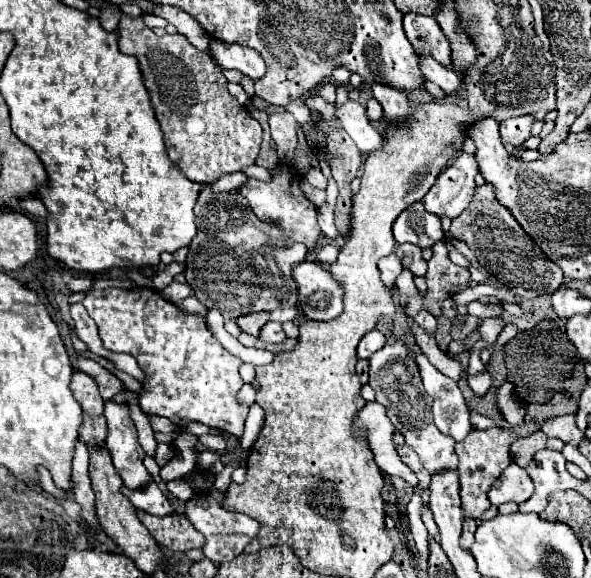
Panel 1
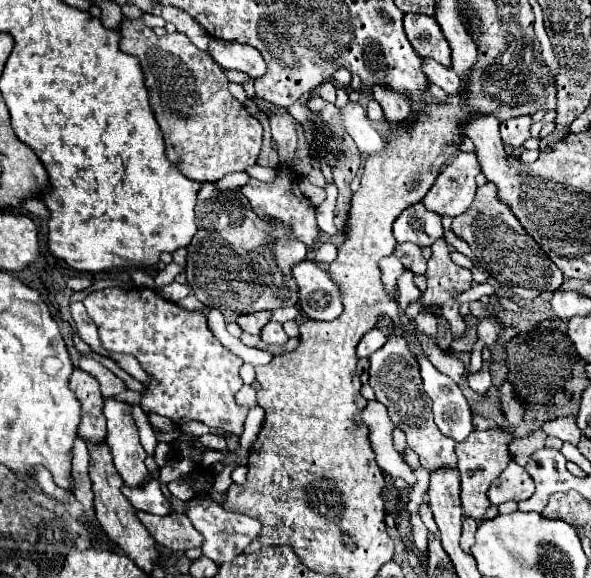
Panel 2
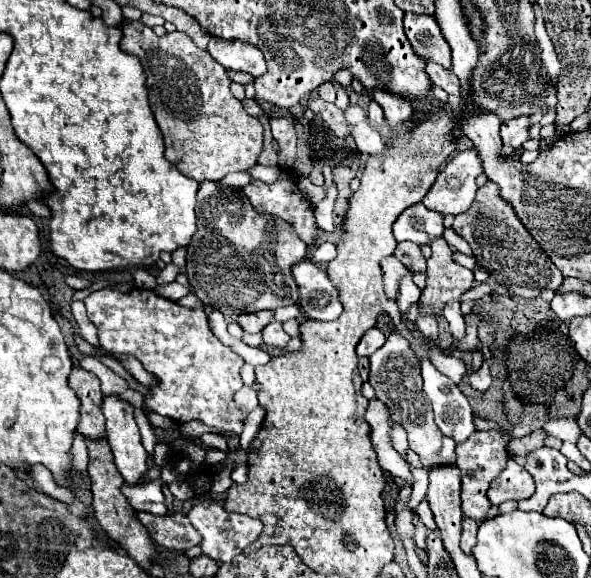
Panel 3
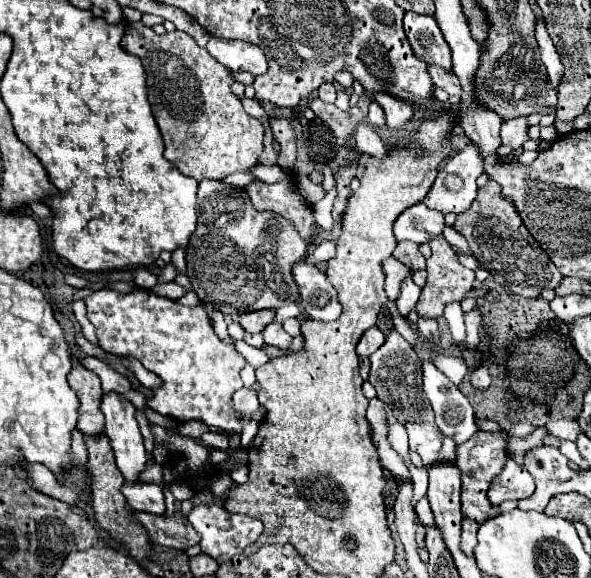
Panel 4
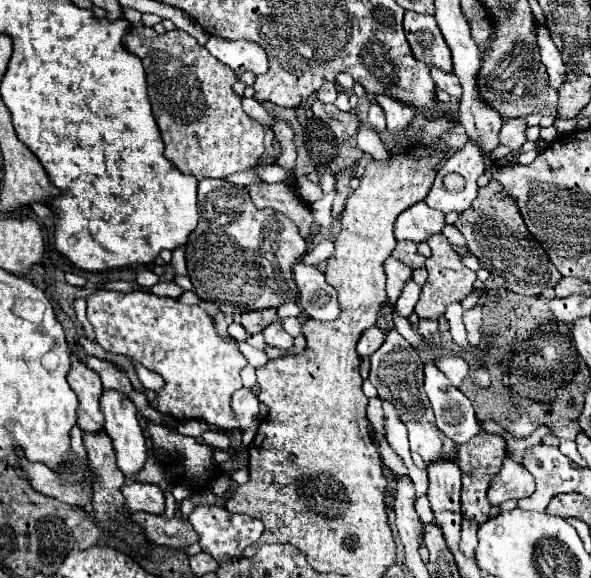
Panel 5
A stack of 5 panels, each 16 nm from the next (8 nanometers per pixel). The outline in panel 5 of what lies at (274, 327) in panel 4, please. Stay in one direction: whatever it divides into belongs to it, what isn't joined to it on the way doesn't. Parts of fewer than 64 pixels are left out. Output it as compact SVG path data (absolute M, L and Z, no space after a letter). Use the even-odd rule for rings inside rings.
M272 322L270 326L266 326L262 334L264 334L264 340L266 340L268 346L276 346L276 348L280 348L284 352L288 352L292 348L294 338L282 328L280 322Z

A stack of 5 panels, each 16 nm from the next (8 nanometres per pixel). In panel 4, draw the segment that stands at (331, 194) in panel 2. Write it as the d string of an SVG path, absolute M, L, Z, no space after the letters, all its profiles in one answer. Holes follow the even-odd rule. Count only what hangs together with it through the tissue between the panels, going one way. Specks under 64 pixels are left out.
M332 188L324 200L320 200L318 204L314 204L314 218L316 218L316 224L322 228L322 230L332 230L334 228L334 220L332 220L332 206L334 206L334 196L336 196L336 190Z

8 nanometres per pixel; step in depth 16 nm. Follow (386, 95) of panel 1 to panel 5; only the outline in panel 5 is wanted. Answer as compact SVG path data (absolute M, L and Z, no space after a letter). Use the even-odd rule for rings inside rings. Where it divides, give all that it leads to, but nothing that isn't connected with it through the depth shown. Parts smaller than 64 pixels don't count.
M376 96L376 102L382 106L386 114L386 126L390 132L404 130L414 120L414 110L406 104L400 104L398 100L392 100L390 96Z

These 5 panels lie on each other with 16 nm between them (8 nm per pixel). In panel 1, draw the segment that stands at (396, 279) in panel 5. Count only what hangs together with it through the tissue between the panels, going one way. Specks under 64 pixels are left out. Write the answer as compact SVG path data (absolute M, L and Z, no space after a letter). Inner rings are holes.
M392 252L392 254L384 256L384 258L380 258L378 270L380 270L380 274L382 274L384 286L386 286L388 290L394 290L394 280L396 280L396 276L402 272L402 262L398 260L398 256Z

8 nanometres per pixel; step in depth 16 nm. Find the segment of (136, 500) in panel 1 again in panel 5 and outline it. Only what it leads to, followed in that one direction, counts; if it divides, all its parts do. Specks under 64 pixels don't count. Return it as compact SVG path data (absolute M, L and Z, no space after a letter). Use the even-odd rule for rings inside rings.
M126 482L121 487L121 492L126 498L126 508L130 512L150 512L150 514L164 512L164 492L156 484Z

